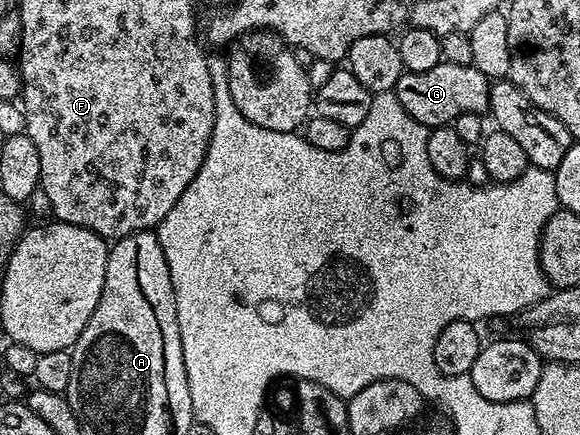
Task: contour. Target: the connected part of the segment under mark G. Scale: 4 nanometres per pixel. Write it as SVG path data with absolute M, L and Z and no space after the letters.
M440 62L432 69L424 69L424 73L406 71L400 81L396 81L394 95L428 129L453 124L460 113L476 113L485 116L490 109L491 80L480 73L480 69L470 65L452 65Z

